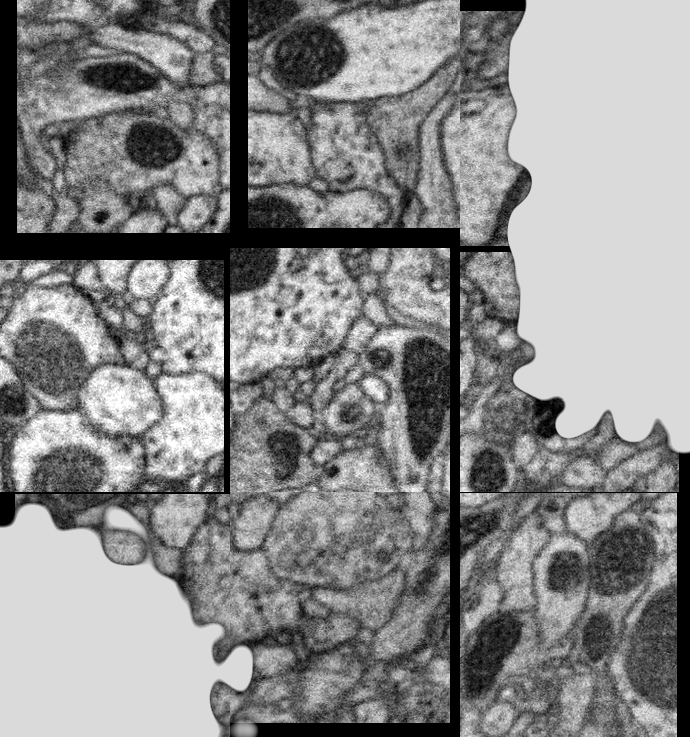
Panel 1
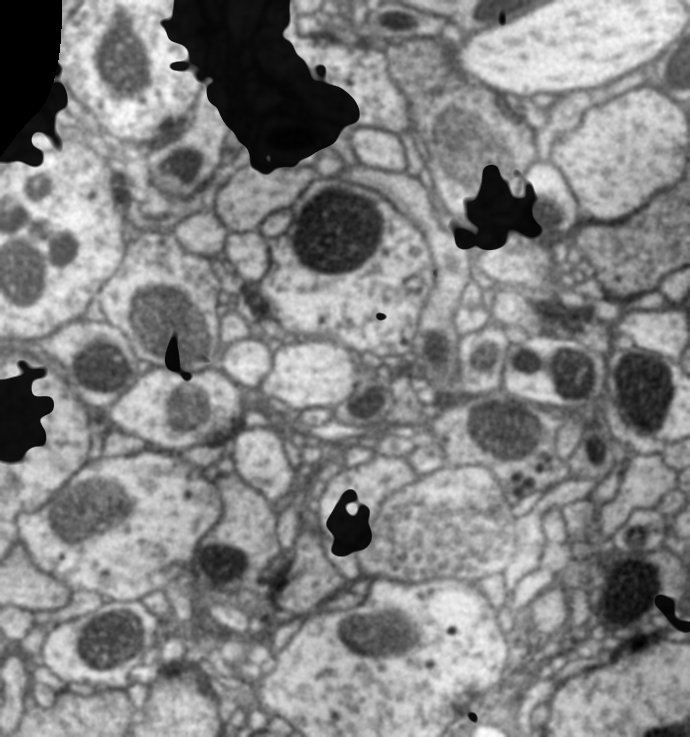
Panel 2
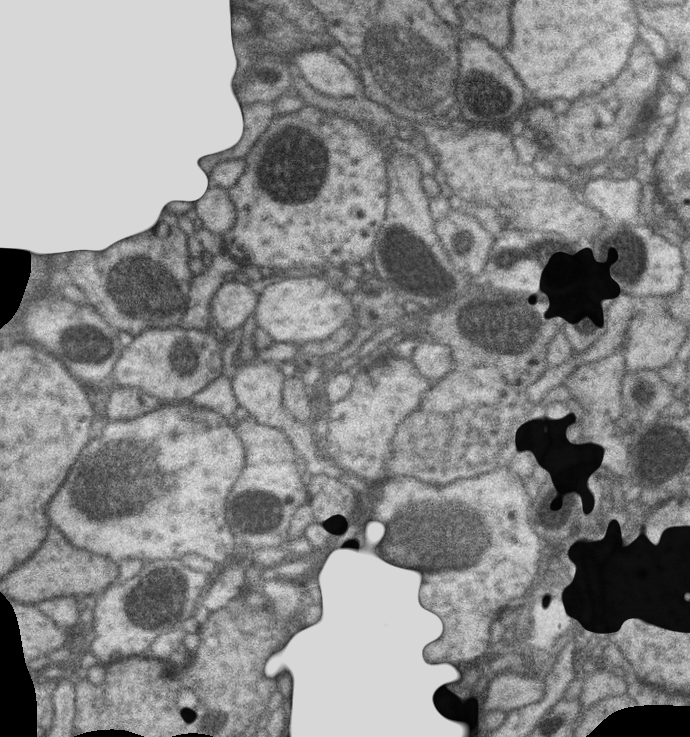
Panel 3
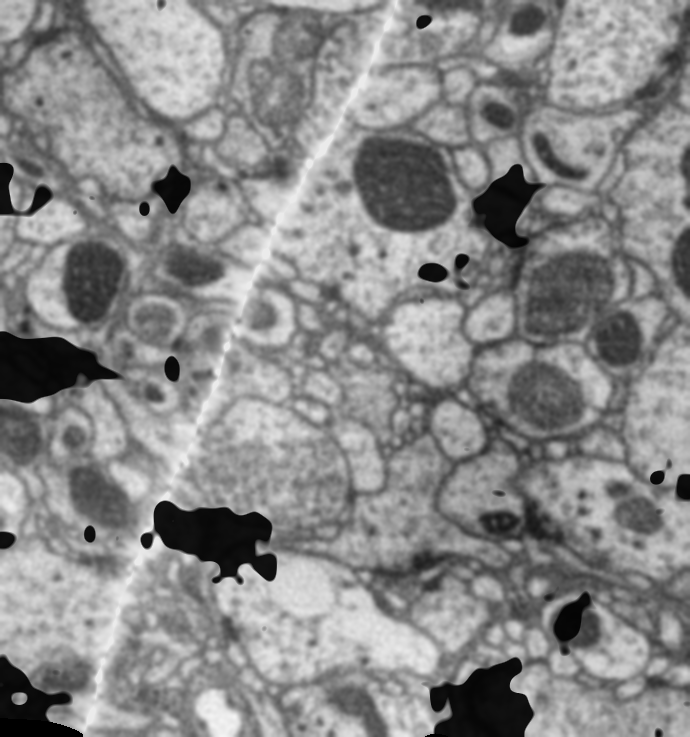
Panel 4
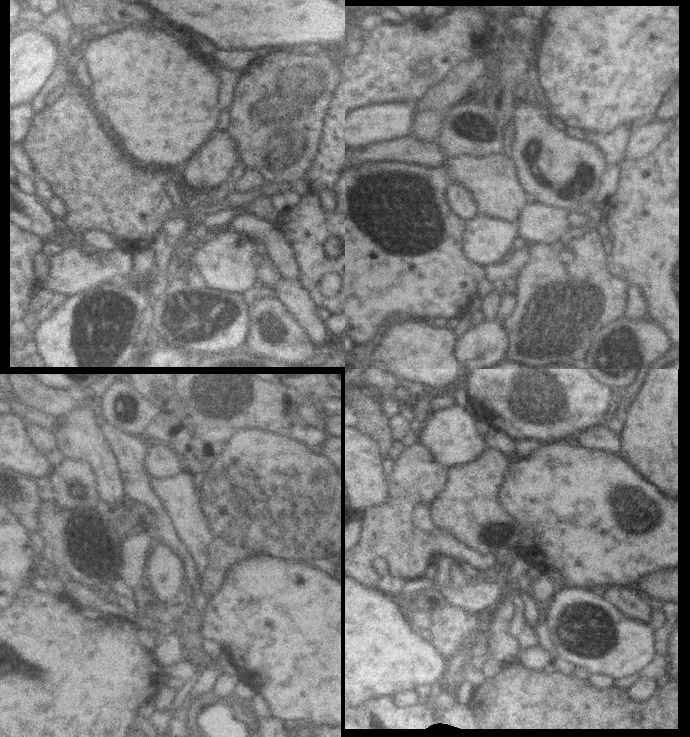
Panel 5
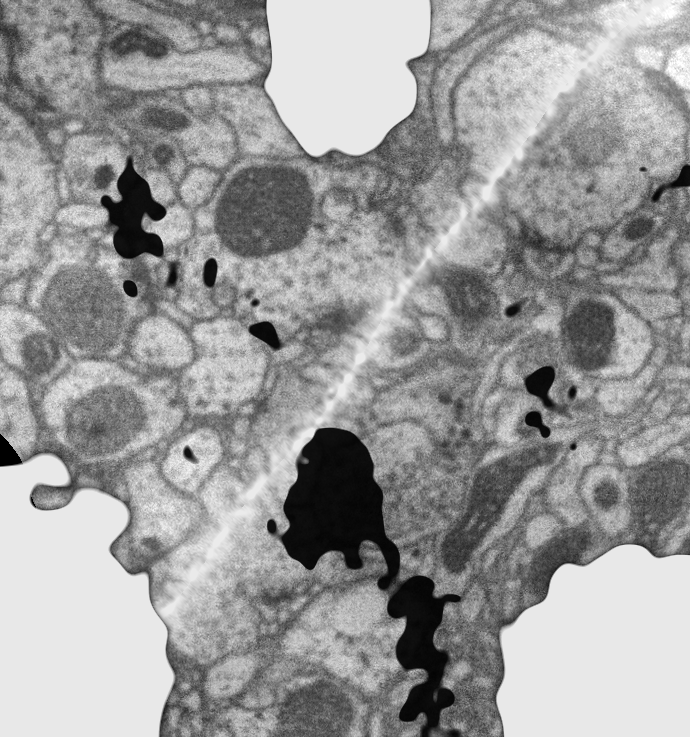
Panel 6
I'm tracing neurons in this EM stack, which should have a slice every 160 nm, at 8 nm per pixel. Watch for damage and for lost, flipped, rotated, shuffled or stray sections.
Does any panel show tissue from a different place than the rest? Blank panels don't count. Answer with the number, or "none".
none

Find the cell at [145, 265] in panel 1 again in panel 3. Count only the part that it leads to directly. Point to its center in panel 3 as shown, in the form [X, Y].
[213, 206]

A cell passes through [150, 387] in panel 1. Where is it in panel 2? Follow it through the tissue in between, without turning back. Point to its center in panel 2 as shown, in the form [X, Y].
[248, 362]

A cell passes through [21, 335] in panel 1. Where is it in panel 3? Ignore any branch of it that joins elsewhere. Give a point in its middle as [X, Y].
[137, 282]

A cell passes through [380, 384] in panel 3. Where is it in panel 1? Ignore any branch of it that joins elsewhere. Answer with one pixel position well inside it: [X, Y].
[258, 514]

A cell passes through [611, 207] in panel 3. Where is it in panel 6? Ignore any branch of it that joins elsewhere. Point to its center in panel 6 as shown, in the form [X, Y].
[656, 271]

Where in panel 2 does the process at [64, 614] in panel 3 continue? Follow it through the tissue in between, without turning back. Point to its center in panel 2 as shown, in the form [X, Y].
[14, 622]

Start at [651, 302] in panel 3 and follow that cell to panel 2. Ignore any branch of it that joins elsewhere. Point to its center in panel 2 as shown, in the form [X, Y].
[646, 479]

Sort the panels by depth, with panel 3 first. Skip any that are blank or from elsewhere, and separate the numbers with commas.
3, 2, 5, 4, 6, 1

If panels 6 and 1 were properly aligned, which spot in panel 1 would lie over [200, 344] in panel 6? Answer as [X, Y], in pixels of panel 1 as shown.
[180, 401]

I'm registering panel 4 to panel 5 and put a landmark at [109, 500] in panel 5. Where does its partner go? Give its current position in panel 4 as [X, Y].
[99, 441]

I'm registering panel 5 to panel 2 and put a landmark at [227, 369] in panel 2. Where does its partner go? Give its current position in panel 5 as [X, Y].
[489, 360]

